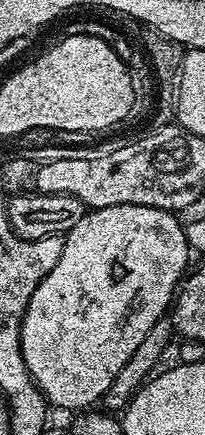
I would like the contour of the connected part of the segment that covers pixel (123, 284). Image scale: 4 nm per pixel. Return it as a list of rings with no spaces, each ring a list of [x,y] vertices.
[[[140,205],[87,209],[83,217],[77,219],[77,223],[73,223],[73,227],[63,237],[61,259],[57,259],[57,267],[53,267],[53,271],[49,271],[49,275],[45,275],[45,279],[41,279],[41,283],[37,283],[37,291],[33,291],[33,295],[29,299],[19,331],[19,347],[25,361],[25,367],[31,378],[35,380],[35,386],[47,398],[48,406],[55,408],[56,405],[59,409],[87,411],[94,406],[91,405],[94,401],[95,404],[102,402],[105,391],[109,391],[113,379],[117,379],[117,371],[121,371],[121,367],[125,367],[125,363],[129,363],[129,355],[133,355],[133,351],[137,351],[137,346],[141,344],[141,339],[145,339],[145,335],[149,335],[149,327],[153,327],[153,323],[164,320],[177,290],[188,272],[187,256],[189,256],[189,250],[187,240],[183,234],[181,221],[175,217],[178,216],[172,210],[141,207]]]

